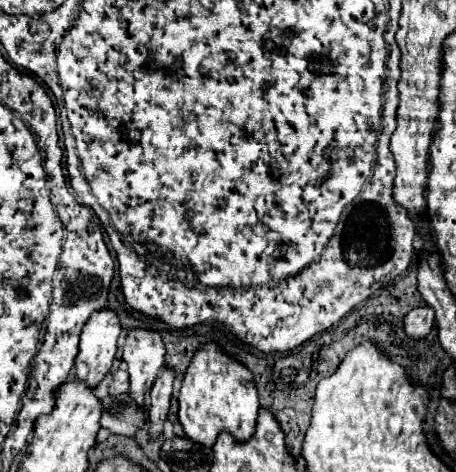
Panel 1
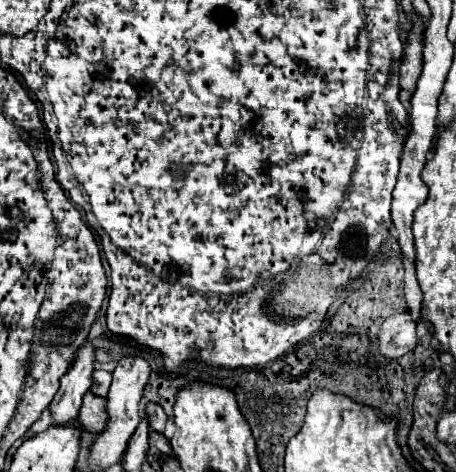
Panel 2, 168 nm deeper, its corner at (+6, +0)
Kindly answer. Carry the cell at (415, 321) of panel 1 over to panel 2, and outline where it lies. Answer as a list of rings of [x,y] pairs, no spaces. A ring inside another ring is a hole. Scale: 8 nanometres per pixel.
[[[396,313],[382,323],[378,351],[386,359],[400,359],[416,347],[416,323],[408,313]]]

